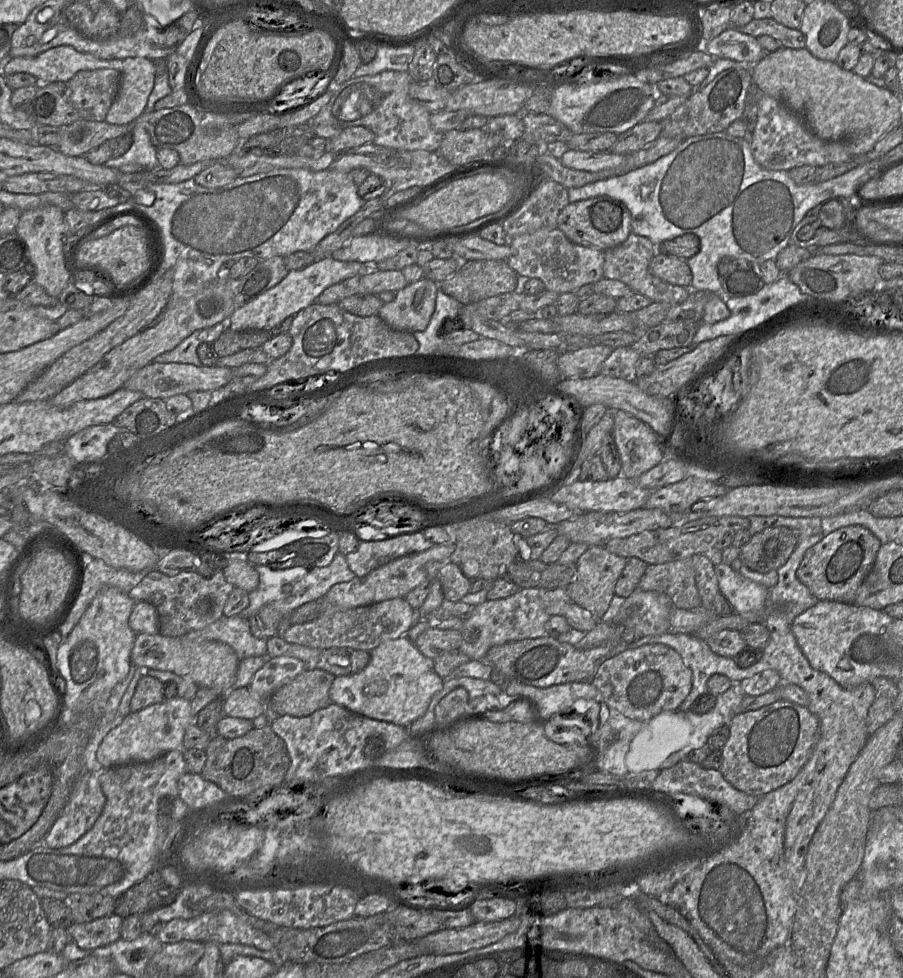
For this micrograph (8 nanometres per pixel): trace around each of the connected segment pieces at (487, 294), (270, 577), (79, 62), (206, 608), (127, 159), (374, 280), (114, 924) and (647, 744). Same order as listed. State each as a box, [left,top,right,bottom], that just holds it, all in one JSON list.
[[438,260,518,305],[239,552,356,638],[1,45,123,83],[128,569,233,637],[104,121,161,170],[358,266,407,295],[67,914,122,951],[624,711,692,773]]

